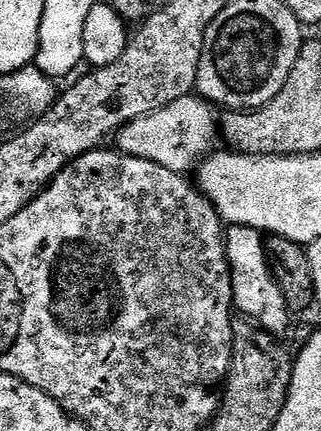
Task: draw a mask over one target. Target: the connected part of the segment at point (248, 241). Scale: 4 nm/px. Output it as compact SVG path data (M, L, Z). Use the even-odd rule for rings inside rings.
M234 224L227 229L224 245L230 266L232 303L235 311L267 332L281 334L280 332L286 331L290 313L286 298L282 298L282 290L278 290L278 282L274 282L274 274L268 265L265 233L250 226Z

